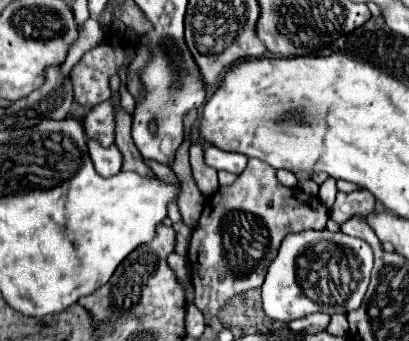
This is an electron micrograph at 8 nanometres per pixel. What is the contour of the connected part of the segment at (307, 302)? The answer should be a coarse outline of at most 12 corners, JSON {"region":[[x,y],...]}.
{"region":[[288,235],[262,305],[276,321],[362,305],[372,247]]}

